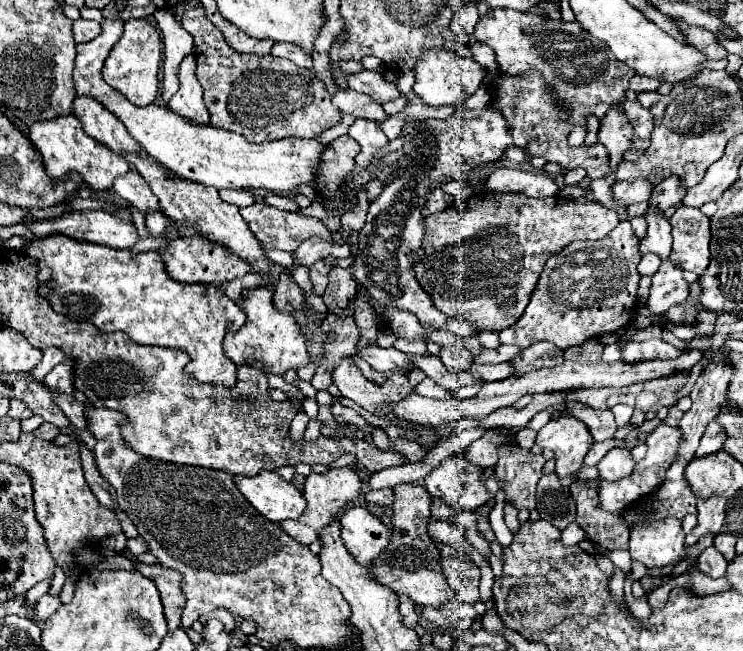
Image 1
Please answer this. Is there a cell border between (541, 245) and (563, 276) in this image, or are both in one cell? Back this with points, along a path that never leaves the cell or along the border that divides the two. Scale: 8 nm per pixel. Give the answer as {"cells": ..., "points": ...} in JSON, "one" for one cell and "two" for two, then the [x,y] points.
{"cells":"two","points":[[530,298],[535,286],[537,286],[540,275],[543,273],[547,260],[550,260],[551,256],[559,255],[569,244],[576,241],[587,241]]}

